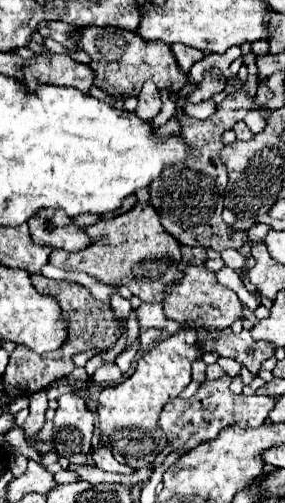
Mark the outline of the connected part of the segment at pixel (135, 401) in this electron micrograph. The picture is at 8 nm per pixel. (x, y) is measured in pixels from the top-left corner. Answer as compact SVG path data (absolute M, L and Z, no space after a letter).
M186 326L140 356L136 372L130 378L100 392L98 418L102 446L112 450L118 462L130 464L134 468L144 468L152 464L156 456L168 446L166 436L158 426L158 414L166 402L174 400L190 384L194 362L192 354L196 360L202 356L202 350L198 350L196 328Z

